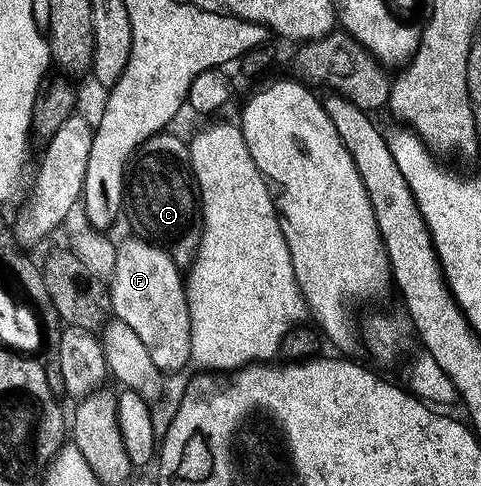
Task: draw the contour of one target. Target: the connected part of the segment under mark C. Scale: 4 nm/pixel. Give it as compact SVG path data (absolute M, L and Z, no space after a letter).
M162 130L156 136L147 138L138 146L127 169L127 216L133 219L133 228L138 237L157 244L168 251L169 257L179 266L192 265L201 245L201 202L197 178L193 175L193 165L189 163L189 146L183 139L172 136L172 131Z

